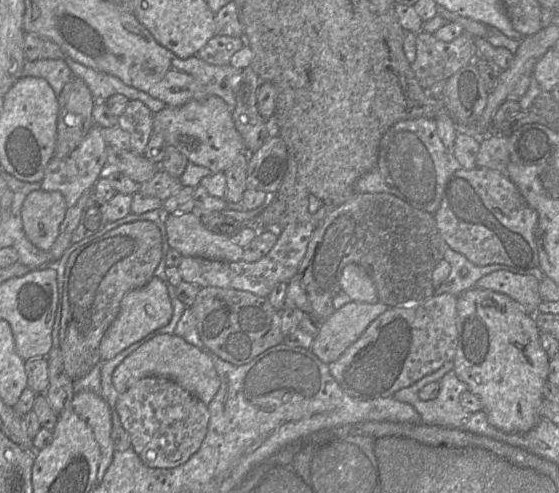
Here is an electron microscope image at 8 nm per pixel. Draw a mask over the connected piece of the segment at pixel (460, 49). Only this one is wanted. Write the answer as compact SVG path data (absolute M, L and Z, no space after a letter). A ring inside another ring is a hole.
M421 31L416 37L416 59L411 64L419 84L429 89L439 81L446 81L461 68L477 58L474 36L463 32L451 42L442 42Z

